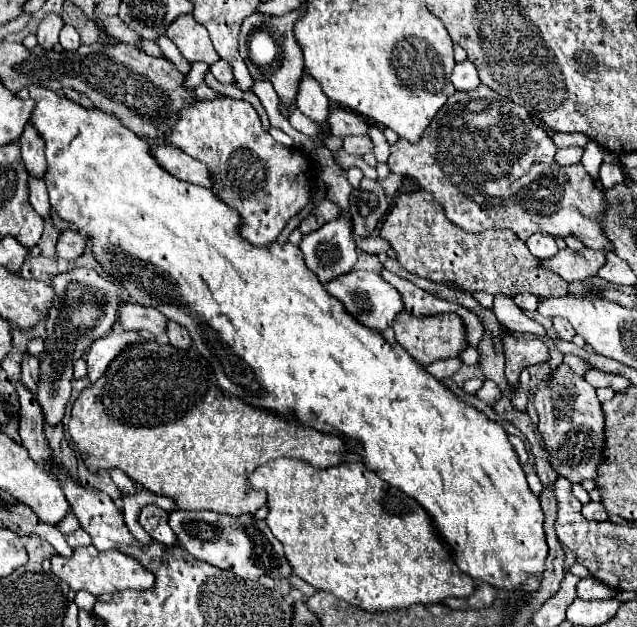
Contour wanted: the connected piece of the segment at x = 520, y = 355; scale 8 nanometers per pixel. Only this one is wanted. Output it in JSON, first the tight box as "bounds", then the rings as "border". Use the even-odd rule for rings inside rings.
{"bounds":[502,331,550,387],"border":[[[504,331],[502,345],[504,345],[504,357],[506,357],[504,377],[510,387],[518,385],[518,377],[528,365],[550,361],[548,347],[542,339],[518,339],[518,337],[512,337],[510,331]]]}

